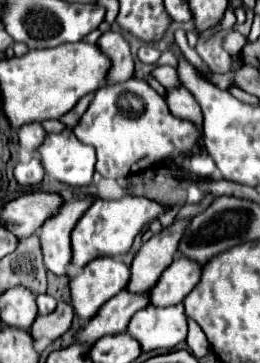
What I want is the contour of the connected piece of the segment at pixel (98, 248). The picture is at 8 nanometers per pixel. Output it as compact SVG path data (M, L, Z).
M126 194L118 200L96 198L72 230L72 260L70 260L70 266L78 270L78 268L84 268L94 256L126 254L132 248L134 238L142 232L144 224L154 222L160 214L164 214L168 210L170 210L170 206L162 206L154 200L148 200L144 196L134 196L134 194Z

